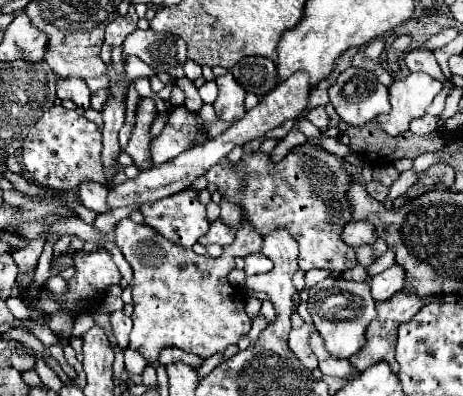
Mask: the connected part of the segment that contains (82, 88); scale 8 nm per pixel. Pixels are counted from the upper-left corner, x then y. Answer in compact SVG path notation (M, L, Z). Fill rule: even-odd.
M67 76L67 78L59 78L57 80L57 96L61 100L73 100L79 108L87 110L89 108L91 90L87 88L87 84L85 84L83 78Z

